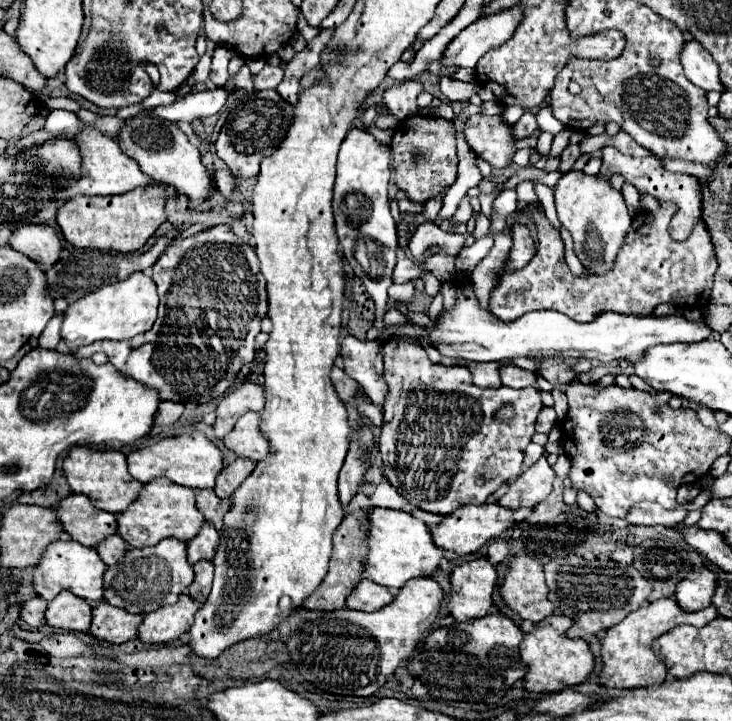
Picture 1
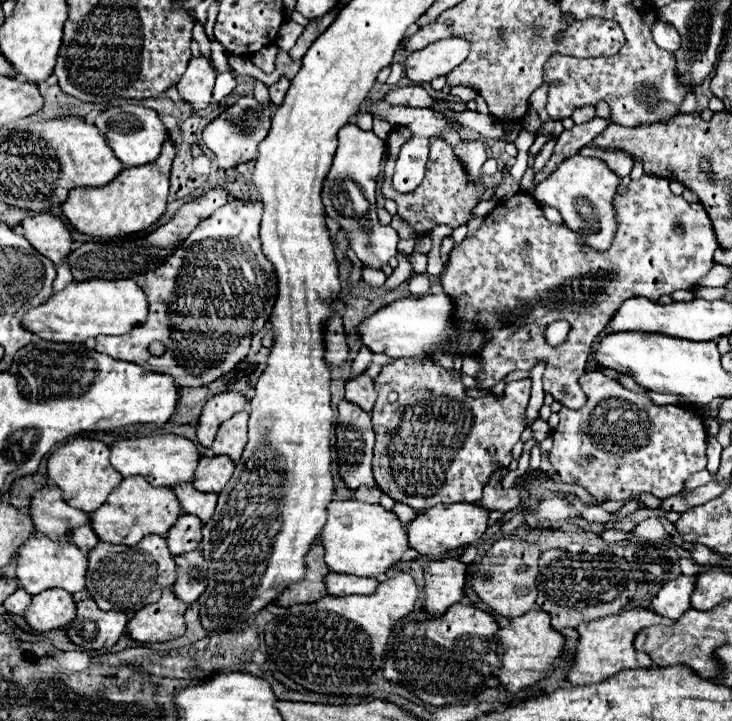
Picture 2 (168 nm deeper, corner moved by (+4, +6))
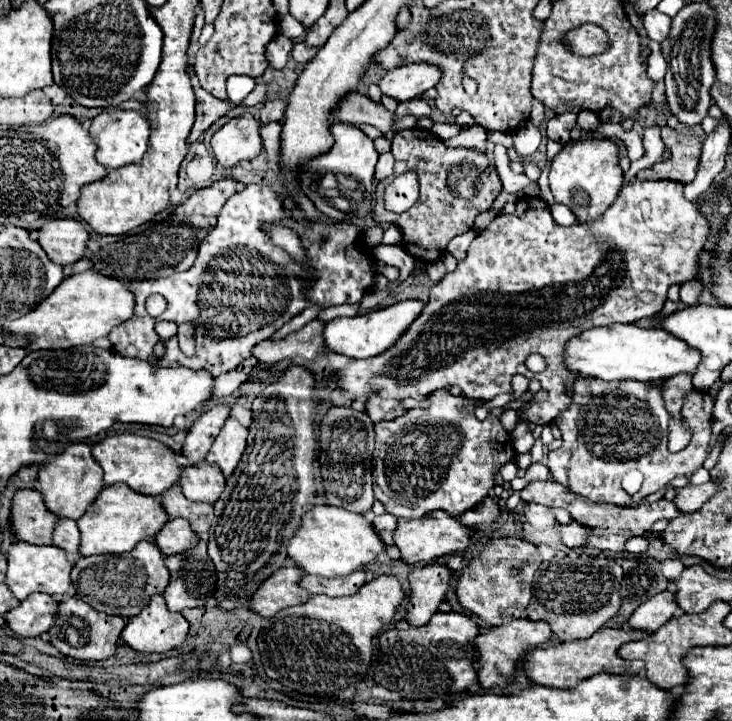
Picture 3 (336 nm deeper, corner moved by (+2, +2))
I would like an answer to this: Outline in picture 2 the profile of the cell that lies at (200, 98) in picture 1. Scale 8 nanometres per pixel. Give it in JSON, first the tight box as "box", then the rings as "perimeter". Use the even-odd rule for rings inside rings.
{"box":[215,74,235,102],"perimeter":[[[219,74],[215,82],[215,102],[221,102],[235,88],[235,78],[231,74]]]}

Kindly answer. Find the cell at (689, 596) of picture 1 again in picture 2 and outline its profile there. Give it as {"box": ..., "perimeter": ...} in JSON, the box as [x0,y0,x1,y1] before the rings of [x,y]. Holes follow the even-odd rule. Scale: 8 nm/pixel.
{"box":[651,574,697,620],"perimeter":[[[679,574],[675,580],[669,580],[659,590],[659,594],[651,602],[651,608],[655,612],[659,612],[661,616],[677,620],[683,612],[687,612],[691,608],[689,596],[693,594],[693,584],[697,584],[695,576]]]}

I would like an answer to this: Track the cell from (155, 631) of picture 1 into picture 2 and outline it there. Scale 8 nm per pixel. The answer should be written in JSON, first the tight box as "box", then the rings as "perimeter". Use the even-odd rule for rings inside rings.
{"box":[127,588,189,642],"perimeter":[[[171,588],[163,590],[159,602],[141,608],[127,624],[135,642],[167,642],[185,634],[185,610],[189,606],[175,596]]]}

